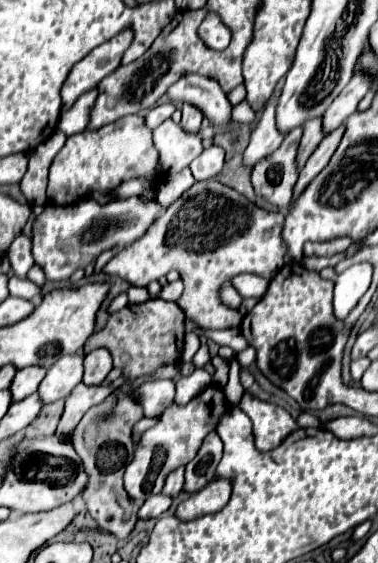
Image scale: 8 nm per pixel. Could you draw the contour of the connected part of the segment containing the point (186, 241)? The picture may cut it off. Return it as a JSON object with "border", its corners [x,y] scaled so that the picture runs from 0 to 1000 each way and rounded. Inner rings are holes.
{"border":[[[521,321],[437,371],[368,432],[320,442],[272,481],[315,488],[352,506],[389,510],[399,499],[437,492],[447,478],[468,478],[489,503],[489,517],[468,540],[500,570],[537,588],[632,581],[643,560],[632,549],[601,545],[585,535],[585,510],[632,485],[717,496],[728,481],[738,481],[738,460],[759,449],[759,432],[743,417],[749,396],[754,385],[738,375],[685,371],[579,321]]]}

